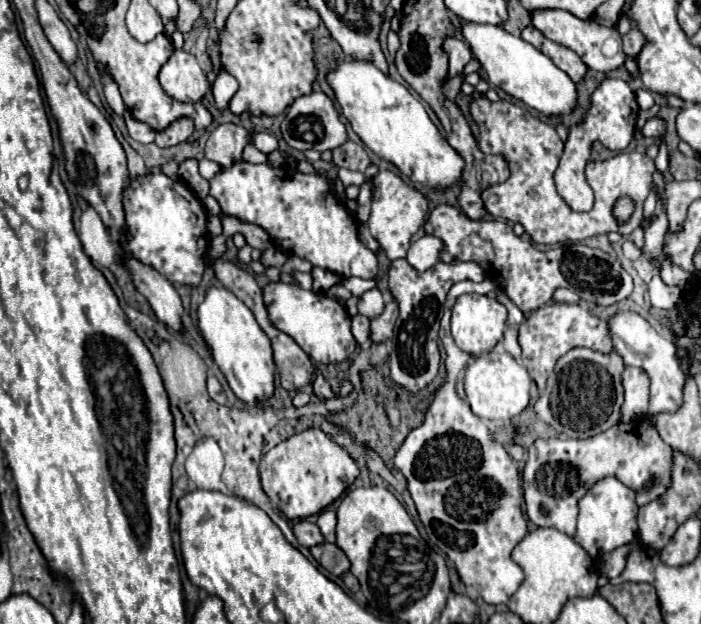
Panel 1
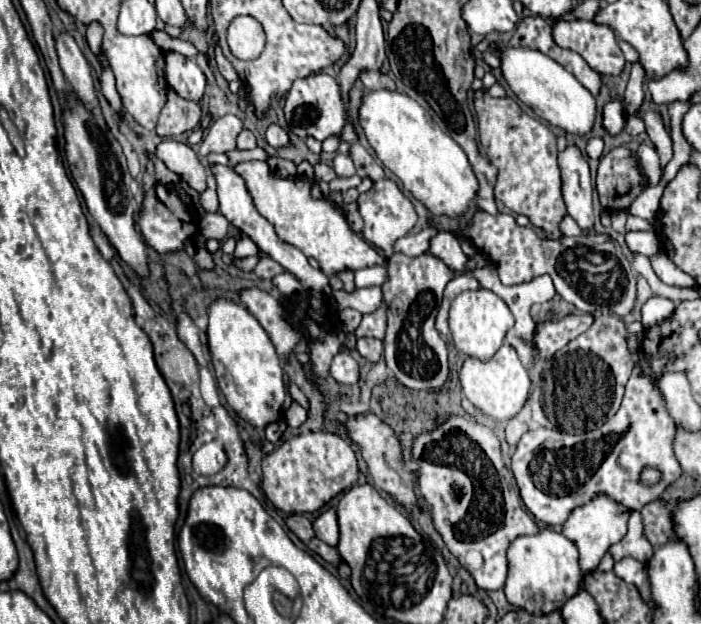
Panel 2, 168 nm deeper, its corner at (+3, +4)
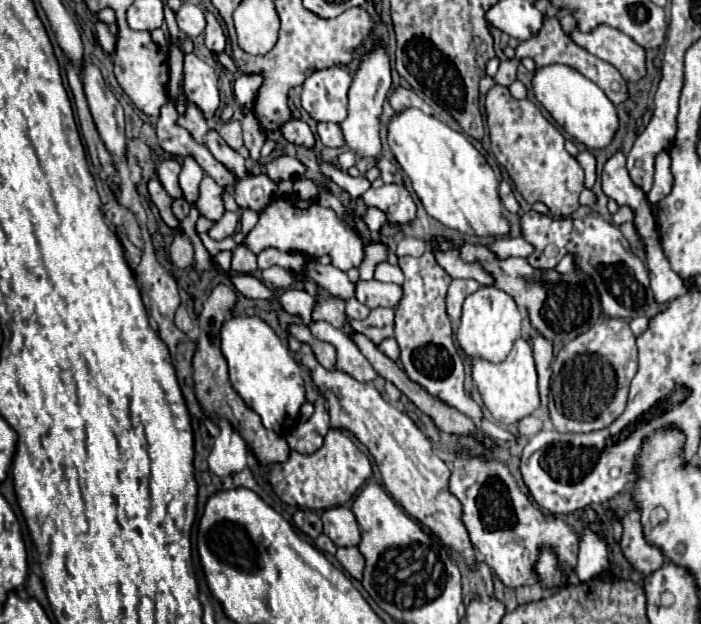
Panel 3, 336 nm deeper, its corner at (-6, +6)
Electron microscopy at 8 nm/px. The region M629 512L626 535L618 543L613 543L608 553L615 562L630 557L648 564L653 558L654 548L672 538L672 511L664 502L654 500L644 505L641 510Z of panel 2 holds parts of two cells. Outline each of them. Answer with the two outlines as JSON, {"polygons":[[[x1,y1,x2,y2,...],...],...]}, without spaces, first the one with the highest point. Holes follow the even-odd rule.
{"polygons":[[[654,500,640,510,645,536,652,545,660,546,670,541,673,535,672,511,664,502]],[[640,510,629,512,626,535,618,543,613,543,608,553,615,562,621,561,624,557,630,557,637,559,640,563,648,564,653,558,655,546,645,536]]]}

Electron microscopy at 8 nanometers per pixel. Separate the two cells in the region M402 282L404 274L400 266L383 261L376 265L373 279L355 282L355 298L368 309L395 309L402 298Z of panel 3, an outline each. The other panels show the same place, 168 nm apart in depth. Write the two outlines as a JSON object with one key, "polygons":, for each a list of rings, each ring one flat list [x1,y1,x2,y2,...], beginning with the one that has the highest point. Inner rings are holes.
{"polygons":[[[388,261,376,265,373,278,381,283,395,283,396,285,404,282,404,274,402,274,400,266,391,265]],[[374,278,355,282,355,298,368,309,395,309,402,298,402,287,395,283,381,283]]]}

